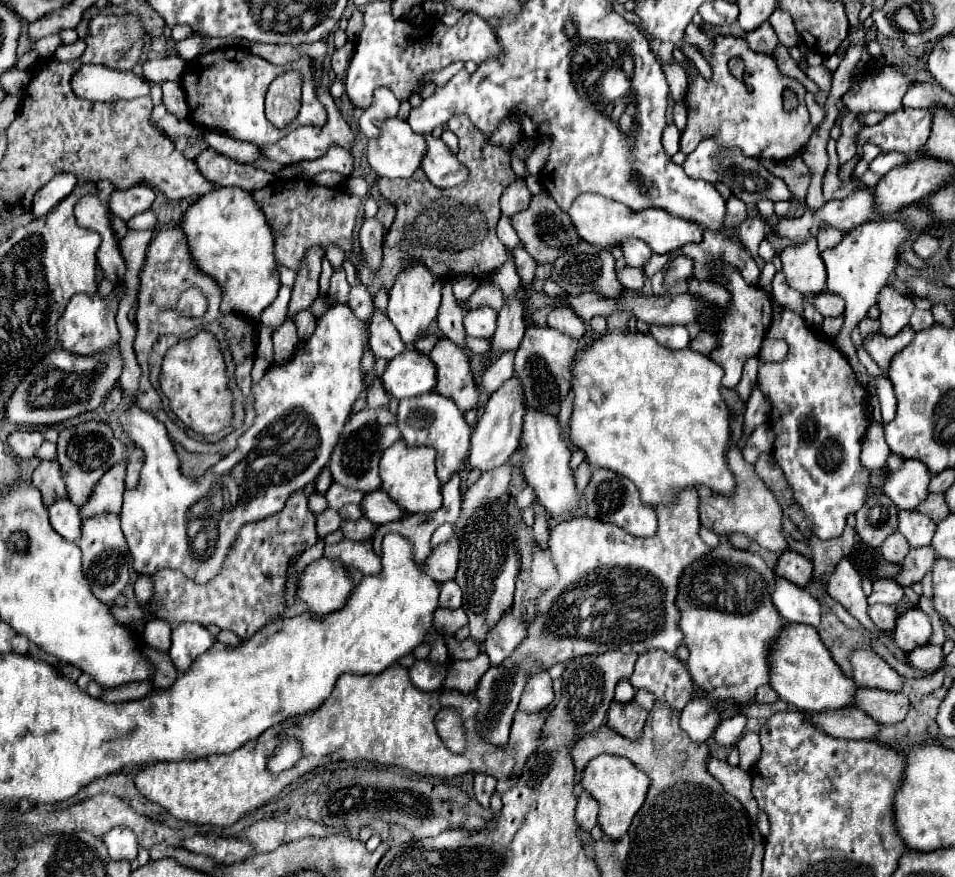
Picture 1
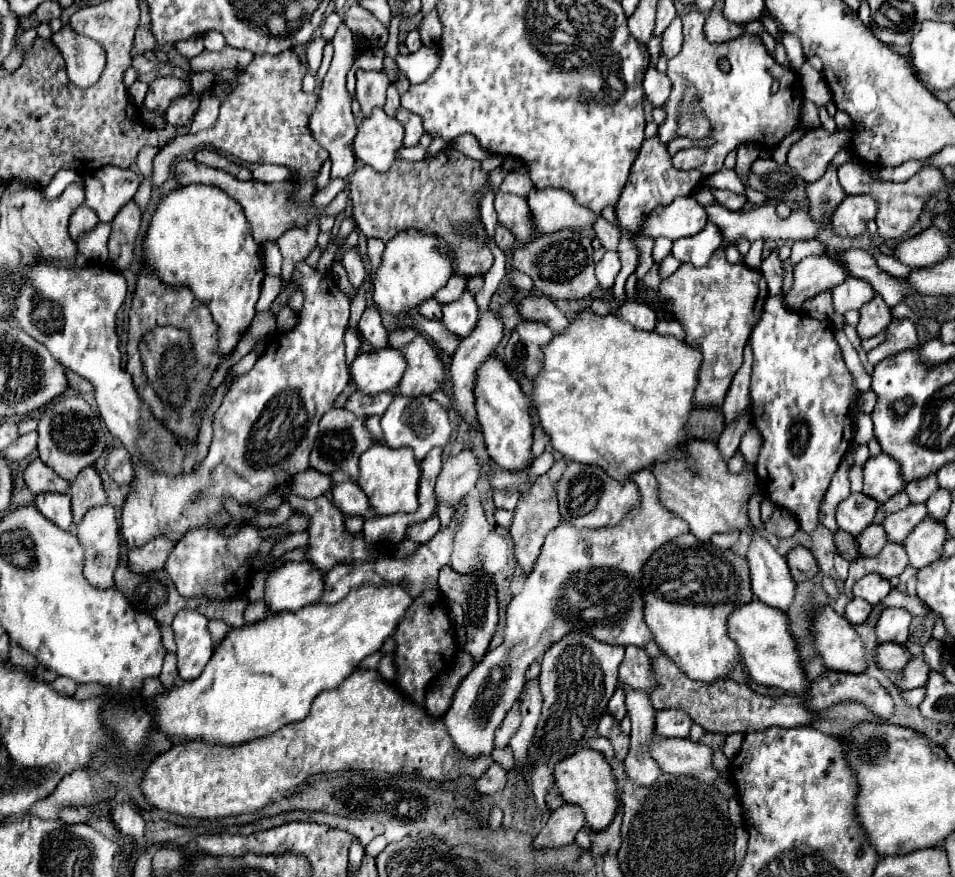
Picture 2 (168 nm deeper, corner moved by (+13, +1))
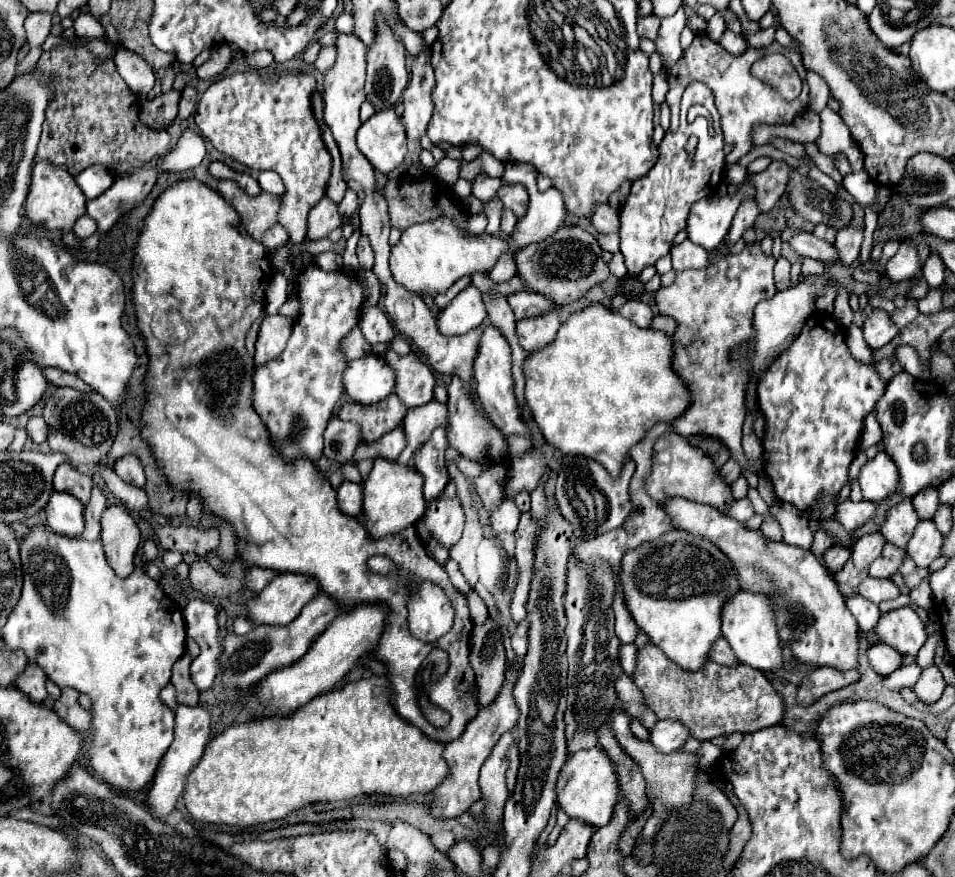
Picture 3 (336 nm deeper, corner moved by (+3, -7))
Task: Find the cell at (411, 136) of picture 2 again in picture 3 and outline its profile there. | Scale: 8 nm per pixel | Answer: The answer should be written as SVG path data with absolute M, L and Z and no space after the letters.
M420 52L412 62L412 80L404 90L404 116L402 122L406 126L410 140L420 140L426 134L428 122L432 118L434 102L432 90L436 86L434 70L430 64L430 52Z

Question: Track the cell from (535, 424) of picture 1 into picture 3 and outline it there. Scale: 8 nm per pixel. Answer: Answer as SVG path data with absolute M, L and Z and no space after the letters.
M486 324L484 332L480 336L480 342L478 342L478 352L474 356L474 384L476 384L476 392L478 392L484 412L488 414L490 422L498 430L502 430L506 436L508 434L528 434L528 426L520 418L520 408L514 398L510 346L508 346L506 338L502 336L502 332L492 324Z

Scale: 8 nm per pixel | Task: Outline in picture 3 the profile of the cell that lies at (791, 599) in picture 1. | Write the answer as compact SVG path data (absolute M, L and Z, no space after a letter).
M740 498L740 500L734 500L726 512L728 516L732 516L734 520L748 520L754 516L754 508L750 504L748 498Z

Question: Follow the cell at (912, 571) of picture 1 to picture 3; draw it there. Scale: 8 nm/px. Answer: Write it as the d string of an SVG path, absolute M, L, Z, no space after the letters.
M886 542L882 554L874 560L874 564L868 570L868 576L878 576L878 578L890 578L894 572L898 572L900 562L902 562L904 550L896 548L894 544Z

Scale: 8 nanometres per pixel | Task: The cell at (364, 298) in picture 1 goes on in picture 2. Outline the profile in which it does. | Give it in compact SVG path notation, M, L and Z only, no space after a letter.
M354 250L344 252L342 264L344 264L346 272L348 272L348 280L350 280L350 284L352 284L354 288L358 288L358 286L362 284L364 276L366 276L366 268L364 268L364 264L362 264L360 256L358 256Z

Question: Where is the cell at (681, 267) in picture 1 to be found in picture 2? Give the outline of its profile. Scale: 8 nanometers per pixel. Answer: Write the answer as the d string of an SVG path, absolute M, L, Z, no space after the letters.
M706 224L704 230L690 238L680 238L674 240L672 246L672 256L680 262L690 262L694 266L704 266L710 258L710 254L720 248L720 232L712 228L712 224Z

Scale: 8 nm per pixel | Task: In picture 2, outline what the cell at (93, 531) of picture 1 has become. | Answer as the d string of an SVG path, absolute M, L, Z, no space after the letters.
M110 504L90 508L84 514L82 522L78 524L76 536L84 548L84 578L88 580L88 584L100 590L112 588L114 570L118 566L118 554L120 554L120 536L118 536L118 522L114 508Z

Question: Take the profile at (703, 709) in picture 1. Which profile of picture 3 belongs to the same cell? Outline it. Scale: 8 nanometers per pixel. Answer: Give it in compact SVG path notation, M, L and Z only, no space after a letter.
M658 720L650 732L650 742L658 748L658 752L668 754L678 750L684 740L688 738L686 728L682 728L682 724L674 722L674 720Z

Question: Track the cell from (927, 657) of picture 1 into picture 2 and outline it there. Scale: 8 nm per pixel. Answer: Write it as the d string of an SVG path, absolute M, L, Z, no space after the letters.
M878 644L876 648L876 660L884 670L902 670L910 662L912 654L902 644Z

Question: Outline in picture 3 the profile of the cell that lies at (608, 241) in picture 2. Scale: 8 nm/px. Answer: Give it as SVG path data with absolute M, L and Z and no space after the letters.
M596 204L594 212L590 216L590 222L594 224L594 228L602 234L608 232L618 232L620 228L620 218L618 218L618 210L614 210L610 204Z

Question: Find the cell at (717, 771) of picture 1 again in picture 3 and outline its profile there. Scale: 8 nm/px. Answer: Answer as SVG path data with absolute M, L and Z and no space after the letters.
M614 708L614 712L610 712L610 726L612 726L612 734L618 740L618 744L622 744L622 750L638 764L640 772L646 778L646 796L650 800L650 804L662 804L662 806L688 806L692 792L694 792L694 776L698 770L696 764L696 756L694 754L686 754L686 752L672 752L672 754L660 754L656 752L654 744L648 742L638 742L638 738L634 738L634 734L630 732L630 718Z

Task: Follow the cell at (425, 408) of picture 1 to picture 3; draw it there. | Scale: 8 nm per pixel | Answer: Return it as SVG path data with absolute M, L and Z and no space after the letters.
M432 400L426 406L418 406L418 408L410 408L404 416L404 430L406 430L406 438L408 438L408 446L404 448L404 452L396 458L396 462L400 464L412 464L412 456L414 450L426 440L430 438L430 432L438 426L446 426L446 406Z

